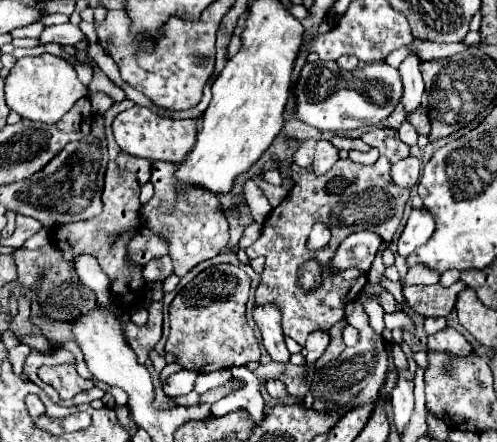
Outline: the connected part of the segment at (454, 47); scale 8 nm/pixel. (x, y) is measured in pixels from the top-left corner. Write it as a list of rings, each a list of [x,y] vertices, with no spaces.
[[[414,40],[410,44],[412,54],[416,54],[420,60],[440,60],[440,58],[448,58],[454,54],[460,54],[468,48],[476,48],[476,46],[466,46],[466,44],[438,44],[438,42],[424,42],[424,40]]]

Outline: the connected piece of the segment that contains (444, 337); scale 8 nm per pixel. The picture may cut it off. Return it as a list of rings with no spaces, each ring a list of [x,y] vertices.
[[[444,328],[440,332],[436,332],[434,336],[428,338],[428,348],[432,352],[444,352],[444,354],[452,354],[456,358],[466,358],[474,354],[472,344],[458,334],[454,328]]]

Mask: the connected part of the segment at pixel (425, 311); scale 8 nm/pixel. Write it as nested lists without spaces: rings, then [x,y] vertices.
[[[456,282],[450,288],[442,288],[440,284],[434,286],[410,286],[404,288],[406,302],[424,318],[428,316],[448,316],[454,308],[458,292],[464,288],[464,282]]]

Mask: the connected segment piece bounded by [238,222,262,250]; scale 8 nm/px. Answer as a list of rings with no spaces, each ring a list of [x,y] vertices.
[[[254,222],[245,230],[242,238],[239,240],[238,248],[246,250],[250,247],[261,235],[262,225]]]

